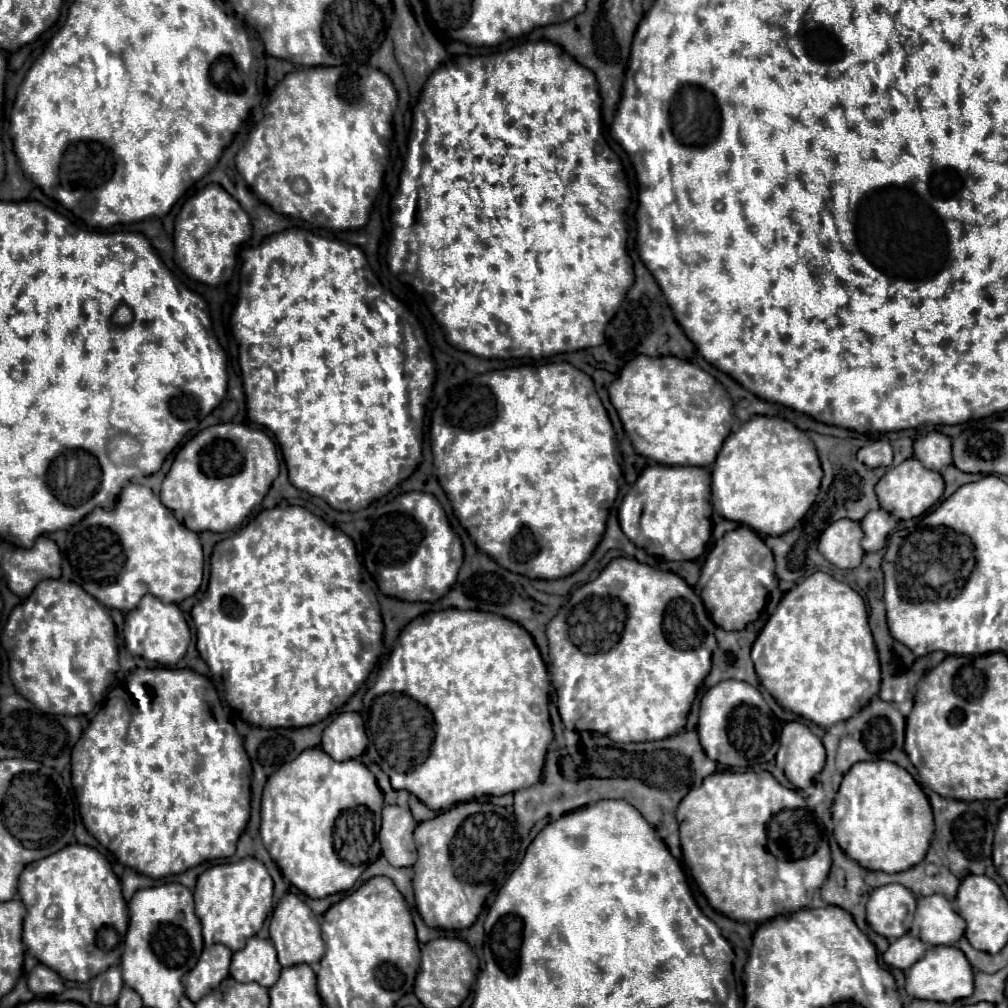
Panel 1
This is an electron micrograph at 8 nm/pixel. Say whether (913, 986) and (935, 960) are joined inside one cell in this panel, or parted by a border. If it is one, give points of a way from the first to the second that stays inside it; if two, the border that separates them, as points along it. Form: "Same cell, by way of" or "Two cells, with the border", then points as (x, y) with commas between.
Same cell, by way of (916, 981), (935, 977), (941, 968)

